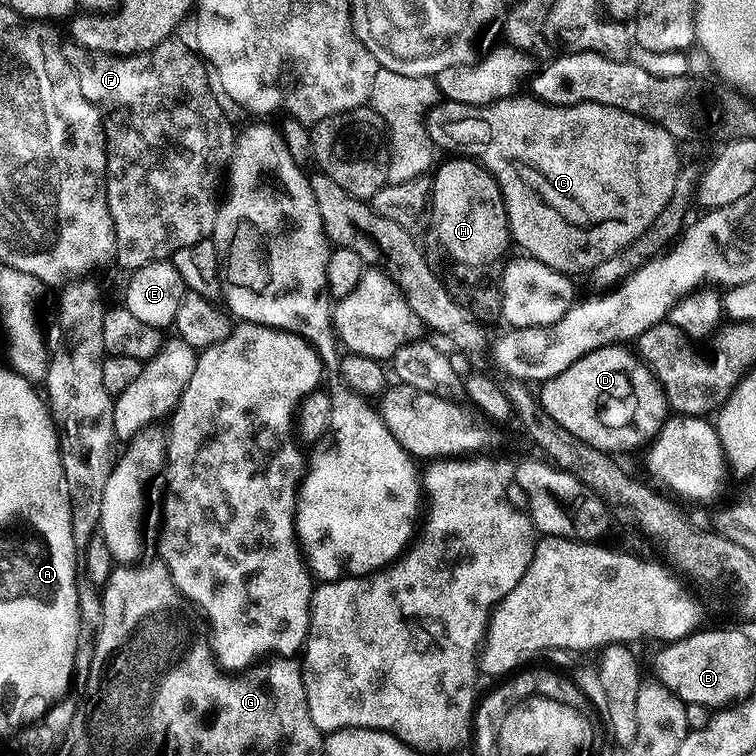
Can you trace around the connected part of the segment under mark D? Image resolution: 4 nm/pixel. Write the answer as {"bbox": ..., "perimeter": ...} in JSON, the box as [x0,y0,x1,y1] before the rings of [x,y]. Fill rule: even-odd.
{"bbox":[539,342,670,454],"perimeter":[[[620,342],[578,358],[574,366],[566,366],[562,374],[543,381],[539,388],[544,412],[558,426],[570,430],[574,438],[603,452],[621,454],[631,448],[643,449],[655,440],[670,415],[668,399],[656,376],[631,347]]]}

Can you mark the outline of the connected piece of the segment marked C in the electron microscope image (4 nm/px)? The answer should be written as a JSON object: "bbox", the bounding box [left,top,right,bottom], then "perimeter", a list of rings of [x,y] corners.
{"bbox":[427,98,682,274],"perimeter":[[[509,98],[507,100],[495,100],[493,104],[479,104],[470,106],[462,102],[441,99],[427,113],[427,128],[429,138],[437,149],[449,148],[450,153],[459,154],[461,157],[475,158],[481,167],[485,168],[501,188],[502,198],[505,202],[506,214],[511,239],[520,243],[525,253],[533,260],[542,262],[554,270],[565,274],[588,274],[600,263],[605,262],[611,256],[618,255],[624,248],[630,246],[633,237],[646,232],[654,218],[665,210],[674,192],[675,179],[682,167],[678,141],[670,135],[662,125],[649,120],[644,116],[628,113],[626,110],[616,109],[614,106],[600,105],[598,102],[582,101],[580,104],[548,104],[544,100],[529,98]]]}

